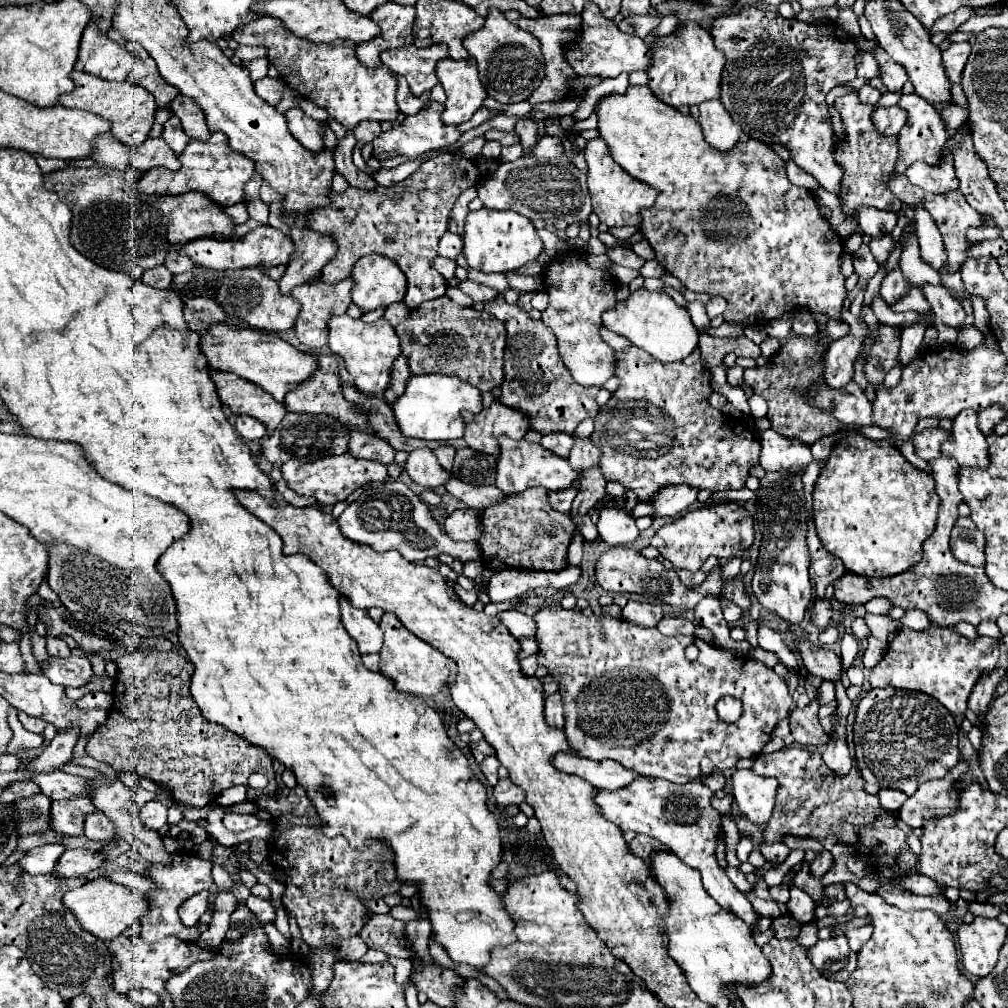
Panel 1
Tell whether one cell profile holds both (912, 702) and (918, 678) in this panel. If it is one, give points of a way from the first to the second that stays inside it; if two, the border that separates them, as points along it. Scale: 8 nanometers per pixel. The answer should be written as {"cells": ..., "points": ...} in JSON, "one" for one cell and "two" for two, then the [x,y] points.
{"cells":"two","points":[[873,688],[895,687],[925,693],[927,696],[935,697],[935,700],[938,700],[939,704],[943,705],[943,708],[948,709],[955,716]]}

